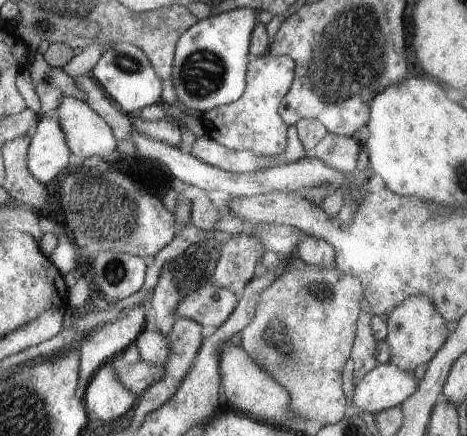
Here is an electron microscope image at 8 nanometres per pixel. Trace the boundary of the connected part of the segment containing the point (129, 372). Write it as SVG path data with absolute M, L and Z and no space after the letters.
M137 360L135 364L117 364L115 376L119 382L131 390L135 396L141 396L149 386L153 386L157 380L161 380L165 374L165 366L155 366L143 360Z

